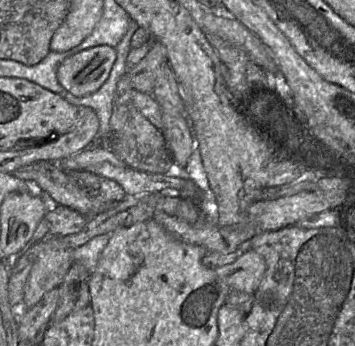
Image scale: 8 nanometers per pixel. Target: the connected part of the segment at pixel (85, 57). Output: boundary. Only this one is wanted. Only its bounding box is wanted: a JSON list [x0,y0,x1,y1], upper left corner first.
[58,45,116,97]

